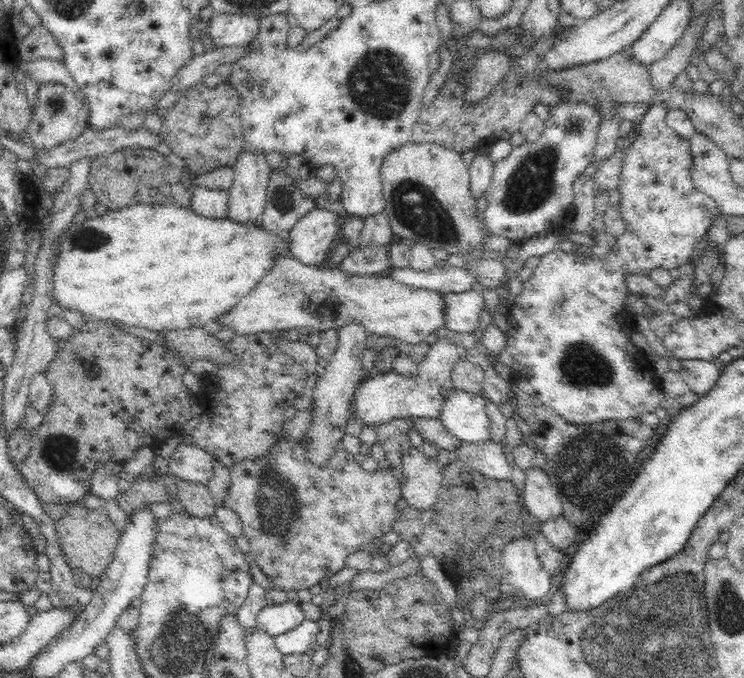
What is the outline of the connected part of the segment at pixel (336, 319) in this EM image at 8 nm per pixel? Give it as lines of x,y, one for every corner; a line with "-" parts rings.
274,256
274,266
270,266
248,296
219,318
223,327
232,328
236,335
305,327
322,332
360,324
370,334
388,336
398,340
398,344
415,346
433,331
445,327
441,294
396,282
388,274
348,274
339,266
308,266
292,256

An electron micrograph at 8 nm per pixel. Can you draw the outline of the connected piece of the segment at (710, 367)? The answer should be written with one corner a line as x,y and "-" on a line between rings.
686,360
679,373
689,390
698,397
708,394
716,386
721,370
714,362
704,360

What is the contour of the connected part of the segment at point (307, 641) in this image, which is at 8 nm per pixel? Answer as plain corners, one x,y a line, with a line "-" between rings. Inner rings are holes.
304,619
288,632
273,637
276,649
283,655
311,652
310,646
318,634
316,621

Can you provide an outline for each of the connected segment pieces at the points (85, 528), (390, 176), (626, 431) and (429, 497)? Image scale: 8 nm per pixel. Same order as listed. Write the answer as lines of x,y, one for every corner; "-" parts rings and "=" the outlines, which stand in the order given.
76,502
70,504
67,513
59,518
56,530
62,543
62,550
71,568
82,569
92,578
100,578
114,558
115,548
121,537
120,529
102,510
89,509
=
406,142
402,146
398,146
394,150
390,151
390,154
385,156
380,168
380,178
382,179
382,194
385,202
384,213
386,213
386,221
390,225
392,232
395,234
395,238
399,241
407,242
409,244
420,243
428,246
430,249
440,248
440,250
448,250
449,254
468,254
468,252
476,252
476,250
484,250
484,245
482,245
482,238
487,236
487,228
483,220
480,217
476,217
476,208
474,207
474,201
470,197
470,175
469,168
462,161
460,157
461,153
454,152
445,146
436,144
435,142
=
510,381
511,396
516,399
519,406
519,414
523,420
531,426
533,442
546,460
545,471
550,477
562,503
562,516
574,522
576,526
586,524
590,529
592,524
608,512
616,498
622,494
622,486
630,487
639,473
639,466
644,457
644,448
650,445
655,430
653,427
640,422
638,419
606,420
598,423
581,425
570,424
558,413
536,399
530,399
528,395
517,385
=
405,447
399,463
399,480
406,502
418,510
434,506
438,500
443,474
436,458
425,455
420,448

